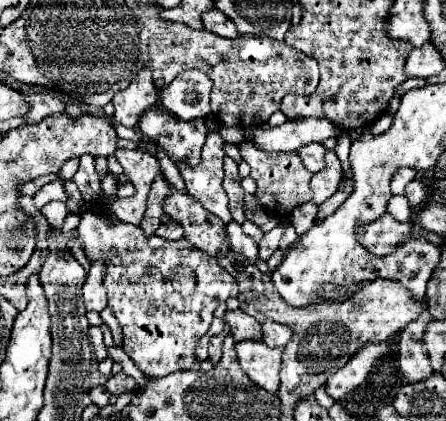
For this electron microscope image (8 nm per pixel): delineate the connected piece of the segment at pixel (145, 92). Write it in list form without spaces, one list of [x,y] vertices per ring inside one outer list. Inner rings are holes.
[[[143,67],[133,77],[129,87],[125,91],[119,91],[113,97],[113,105],[115,105],[113,119],[125,127],[135,127],[139,123],[141,115],[151,105],[155,105],[155,101],[157,101],[157,91],[151,81],[151,69]]]

